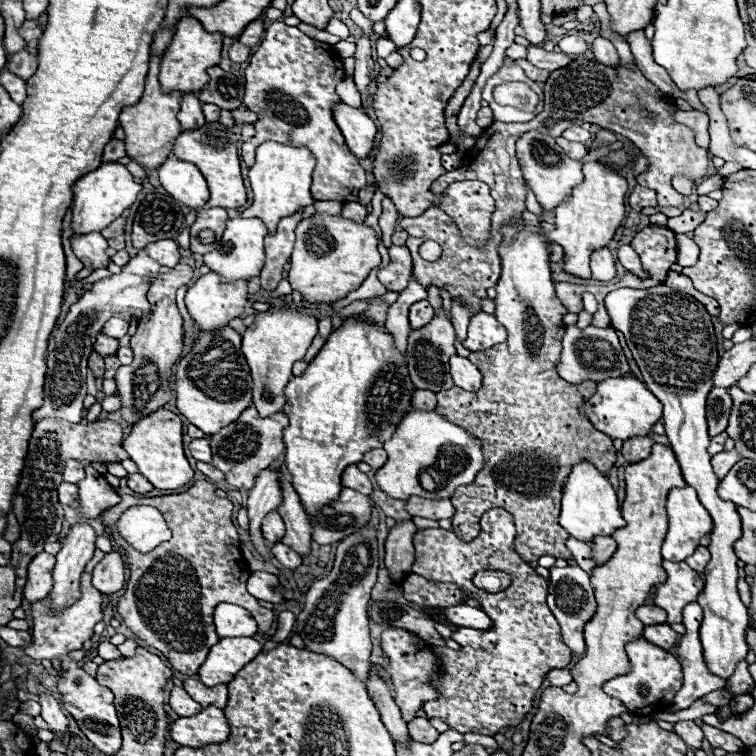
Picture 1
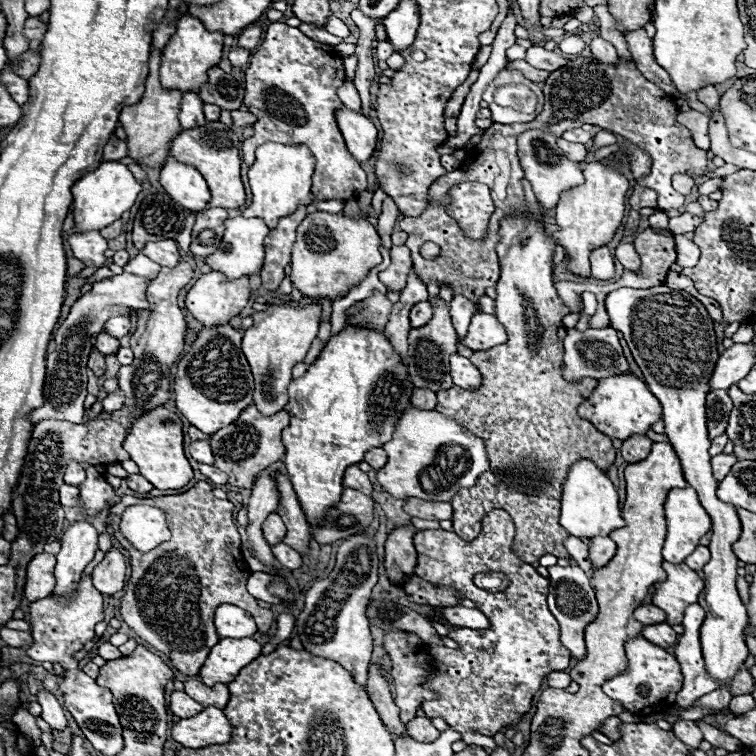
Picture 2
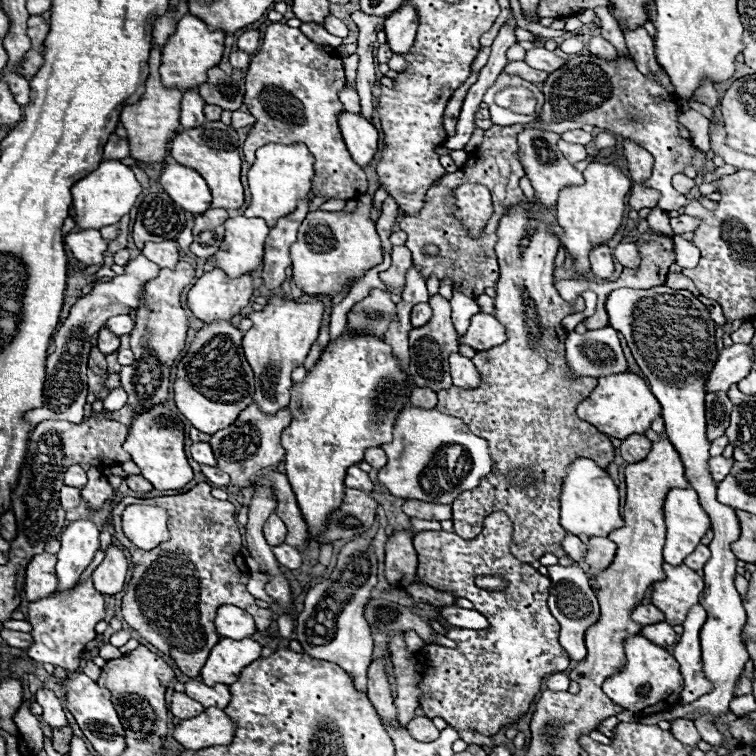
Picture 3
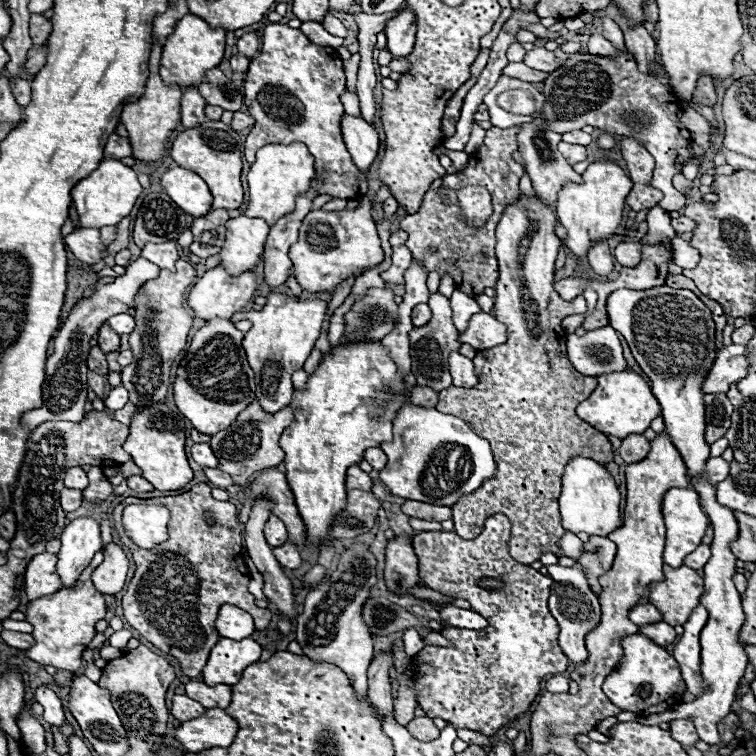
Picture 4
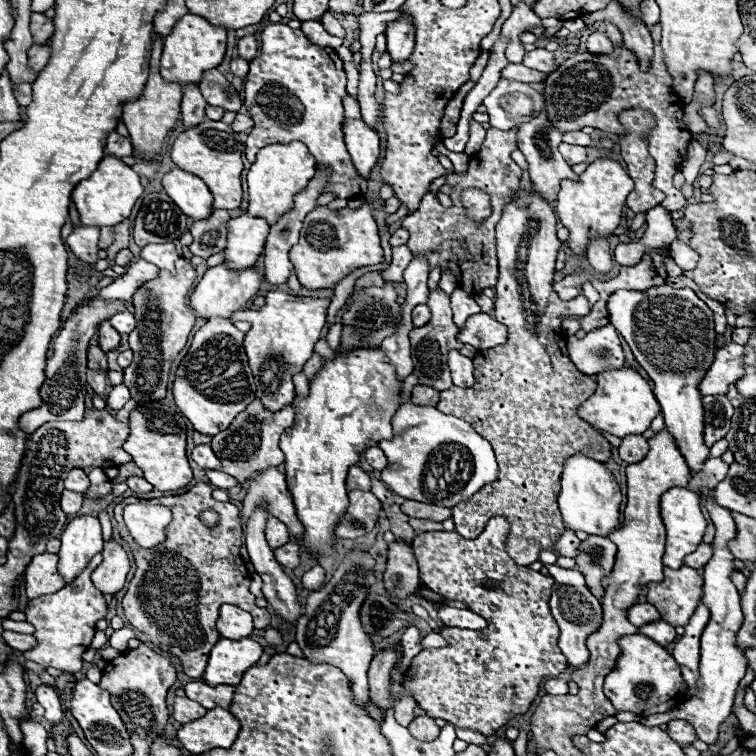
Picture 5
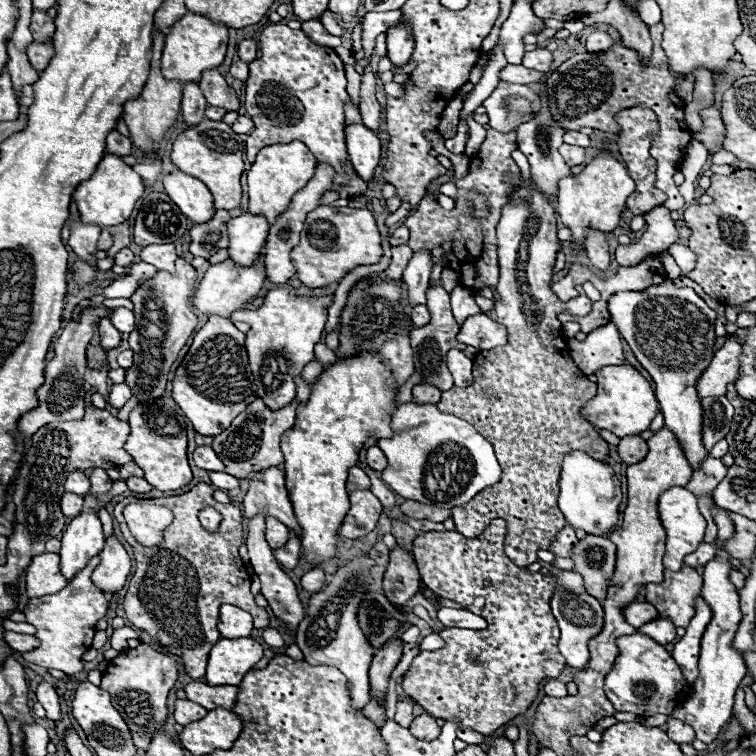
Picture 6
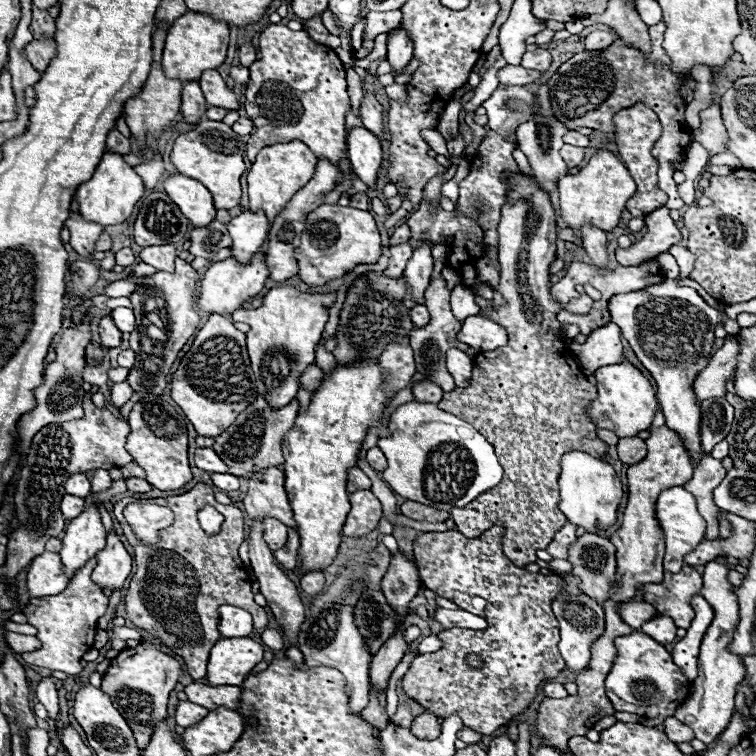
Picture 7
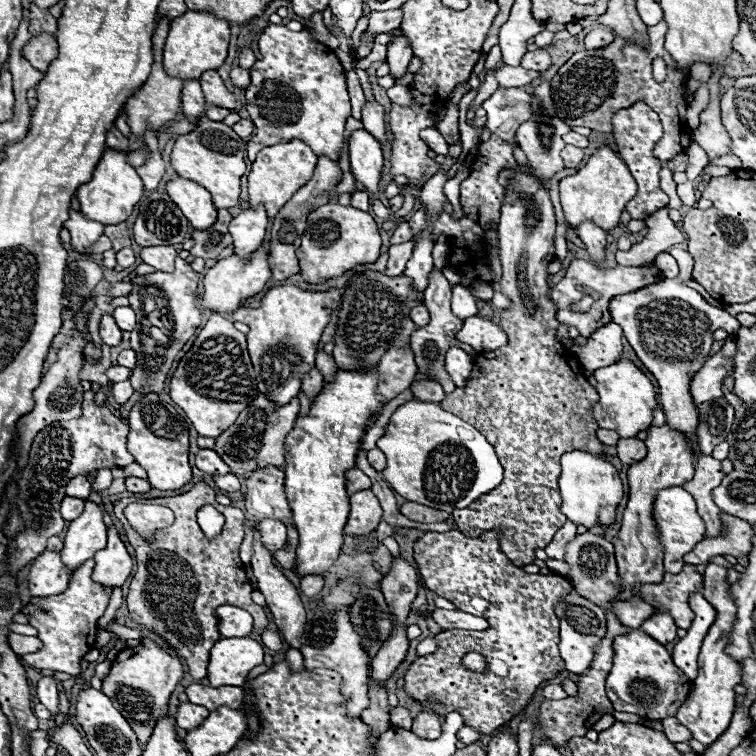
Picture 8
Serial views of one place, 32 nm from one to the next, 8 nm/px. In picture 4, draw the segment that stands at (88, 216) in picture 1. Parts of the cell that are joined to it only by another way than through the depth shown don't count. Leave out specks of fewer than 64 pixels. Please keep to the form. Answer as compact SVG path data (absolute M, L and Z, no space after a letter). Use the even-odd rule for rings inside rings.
M102 160L100 166L86 176L84 180L80 180L74 188L72 188L72 200L74 200L74 208L78 212L78 226L80 228L102 228L102 226L116 226L124 216L130 214L136 198L142 194L142 186L136 178L136 172L122 164L120 160Z

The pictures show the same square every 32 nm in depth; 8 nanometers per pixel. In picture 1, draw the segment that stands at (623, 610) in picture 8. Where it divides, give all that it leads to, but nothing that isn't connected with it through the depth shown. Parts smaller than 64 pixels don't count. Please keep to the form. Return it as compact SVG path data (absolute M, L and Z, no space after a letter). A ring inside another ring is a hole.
M640 606L636 610L636 616L646 624L646 626L652 626L652 624L664 624L666 622L666 612L662 608L656 608L656 606Z

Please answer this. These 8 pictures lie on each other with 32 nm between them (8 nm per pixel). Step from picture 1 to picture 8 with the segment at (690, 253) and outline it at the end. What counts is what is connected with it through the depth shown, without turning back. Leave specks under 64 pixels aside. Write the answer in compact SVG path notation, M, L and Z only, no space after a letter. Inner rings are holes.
M676 247L671 248L669 253L677 261L678 278L660 280L658 284L650 284L642 290L614 296L610 300L610 314L612 322L616 322L624 330L624 338L634 348L636 356L654 374L660 386L658 398L660 406L664 408L668 426L682 432L688 438L694 456L700 456L696 444L698 412L692 404L692 392L688 392L688 380L692 380L692 376L704 366L704 360L708 360L710 346L714 342L714 330L724 328L728 334L734 334L740 324L726 310L710 306L694 288L682 284L684 280L692 278L690 274L693 271L694 259L691 254Z

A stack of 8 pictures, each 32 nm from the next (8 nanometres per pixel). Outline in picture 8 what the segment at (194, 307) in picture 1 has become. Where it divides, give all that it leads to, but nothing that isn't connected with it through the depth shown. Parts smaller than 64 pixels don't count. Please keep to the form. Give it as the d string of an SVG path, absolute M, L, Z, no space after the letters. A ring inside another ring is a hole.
M260 246L250 258L242 260L238 256L228 256L224 260L218 260L204 276L204 290L202 290L202 308L210 312L234 312L240 308L242 300L256 296L264 284L270 278L270 266L268 266L268 250Z

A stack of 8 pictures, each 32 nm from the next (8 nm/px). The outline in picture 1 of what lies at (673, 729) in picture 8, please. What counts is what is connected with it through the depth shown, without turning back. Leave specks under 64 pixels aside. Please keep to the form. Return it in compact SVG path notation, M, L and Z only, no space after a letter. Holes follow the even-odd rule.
M684 720L684 722L676 722L674 724L674 732L694 750L700 750L700 744L702 744L702 728L696 726L692 720Z

